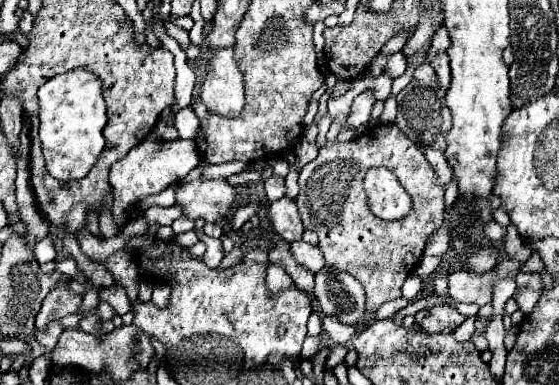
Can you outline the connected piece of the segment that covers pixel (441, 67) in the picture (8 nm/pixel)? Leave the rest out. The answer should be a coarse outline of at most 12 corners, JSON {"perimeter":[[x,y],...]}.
{"perimeter":[[439,52],[431,66],[439,76],[441,86],[447,90],[451,82],[449,56]]}

